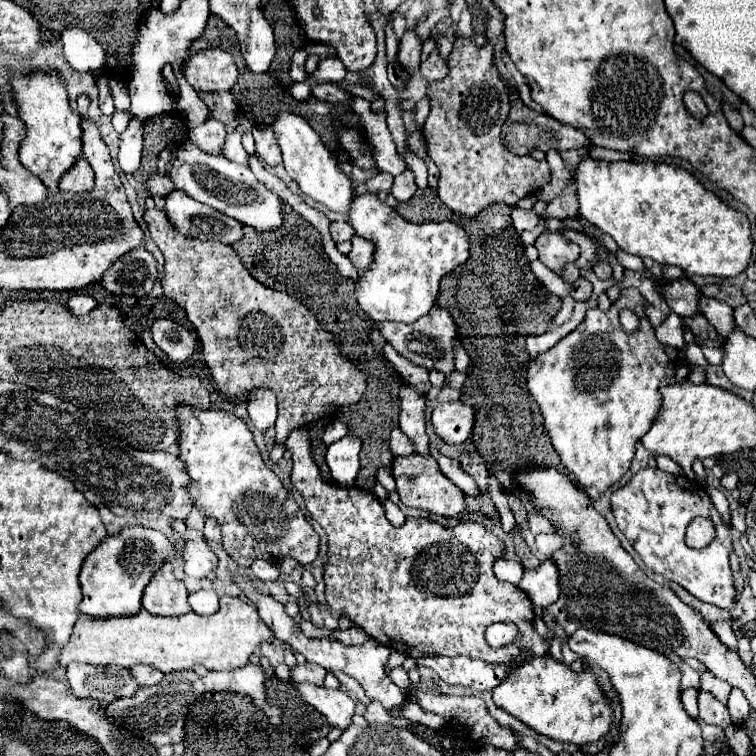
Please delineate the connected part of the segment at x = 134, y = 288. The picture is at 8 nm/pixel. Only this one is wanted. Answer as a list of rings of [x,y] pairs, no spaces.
[[[135,248],[115,260],[105,278],[101,280],[103,288],[113,294],[125,296],[147,296],[157,282],[157,262],[151,252],[145,248]]]

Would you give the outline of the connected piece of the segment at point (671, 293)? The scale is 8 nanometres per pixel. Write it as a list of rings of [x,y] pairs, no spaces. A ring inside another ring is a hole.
[[[675,280],[669,286],[665,286],[665,302],[669,304],[669,308],[683,316],[683,318],[691,318],[701,314],[699,310],[699,298],[701,298],[701,290],[699,286],[695,286],[691,280]]]

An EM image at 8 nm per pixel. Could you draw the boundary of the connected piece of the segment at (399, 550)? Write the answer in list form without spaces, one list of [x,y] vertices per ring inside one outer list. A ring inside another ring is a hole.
[[[305,428],[289,436],[287,448],[293,452],[291,484],[303,496],[311,518],[321,524],[329,538],[323,582],[325,598],[333,614],[349,618],[355,626],[363,628],[367,636],[411,658],[469,656],[489,664],[513,664],[525,660],[523,650],[529,652],[529,658],[549,656],[549,644],[533,628],[535,614],[531,598],[517,586],[499,582],[493,574],[495,560],[505,552],[501,538],[483,524],[471,520],[461,520],[455,528],[445,528],[431,518],[407,518],[401,528],[395,528],[385,518],[385,510],[371,490],[329,486],[319,478],[319,468],[311,458],[309,434]],[[495,622],[513,622],[519,628],[521,638],[509,646],[491,648],[485,642],[485,630]]]

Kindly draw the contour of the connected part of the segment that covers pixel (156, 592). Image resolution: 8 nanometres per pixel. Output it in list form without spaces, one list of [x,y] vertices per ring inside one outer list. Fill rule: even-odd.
[[[165,564],[145,588],[143,608],[153,616],[183,616],[191,612],[185,584],[173,576],[171,564]]]

